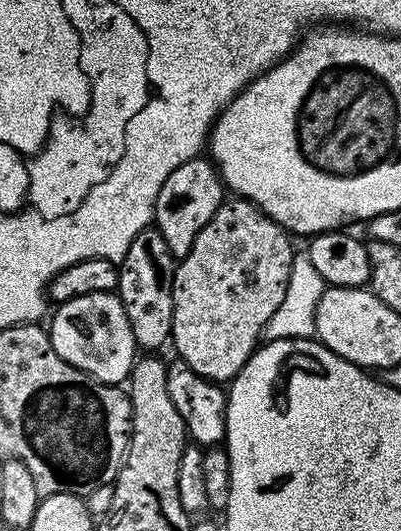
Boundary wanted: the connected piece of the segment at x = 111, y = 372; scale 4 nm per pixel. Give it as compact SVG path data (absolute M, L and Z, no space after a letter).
M89 293L61 302L54 313L52 340L62 358L106 385L121 386L136 360L136 346L128 315L114 293Z

